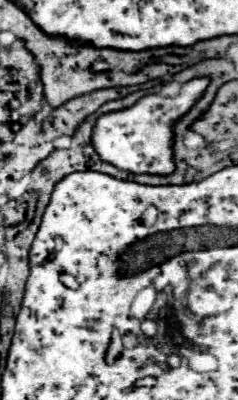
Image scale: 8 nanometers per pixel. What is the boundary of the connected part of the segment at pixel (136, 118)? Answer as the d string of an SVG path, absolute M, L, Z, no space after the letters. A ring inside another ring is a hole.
M194 78L182 86L182 92L174 98L144 96L134 106L118 112L110 112L98 118L94 128L94 148L104 162L114 164L120 170L134 174L170 174L172 172L172 124L204 94L208 78Z

